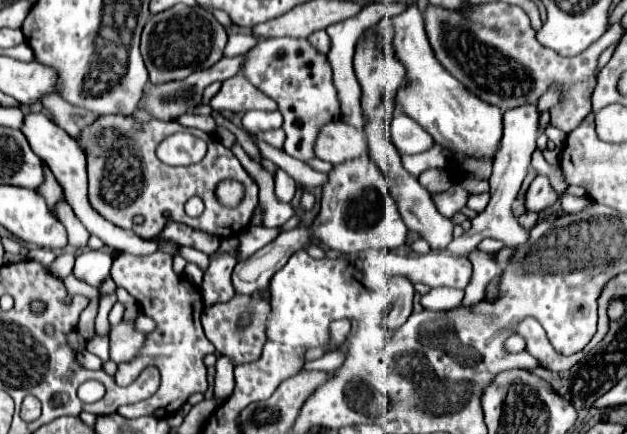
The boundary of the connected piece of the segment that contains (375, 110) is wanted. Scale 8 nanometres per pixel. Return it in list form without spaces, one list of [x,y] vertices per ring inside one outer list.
[[[390,27],[386,29],[386,35],[370,33],[368,37],[364,37],[364,41],[360,41],[356,45],[356,53],[354,53],[354,71],[356,71],[358,83],[362,87],[362,109],[364,109],[364,117],[366,117],[368,147],[370,147],[372,159],[378,163],[378,167],[382,169],[382,173],[388,181],[390,195],[396,201],[398,211],[400,211],[406,227],[410,231],[420,233],[422,239],[426,239],[434,251],[444,251],[444,249],[448,249],[448,245],[452,241],[454,225],[450,219],[446,219],[438,213],[430,193],[418,183],[416,177],[412,177],[402,167],[400,153],[392,145],[388,129],[386,129],[386,123],[392,119],[392,111],[394,111],[394,95],[396,95],[398,87],[402,85],[402,79],[406,75],[406,67],[402,63],[398,63],[398,59],[394,55],[392,39],[394,39],[394,31]]]

